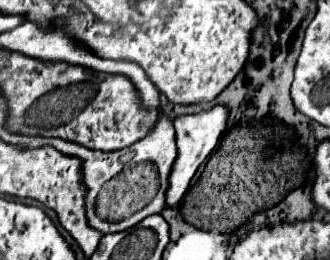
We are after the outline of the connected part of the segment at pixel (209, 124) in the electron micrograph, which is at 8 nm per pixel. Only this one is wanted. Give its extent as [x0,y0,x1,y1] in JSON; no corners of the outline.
[167,105,229,207]

